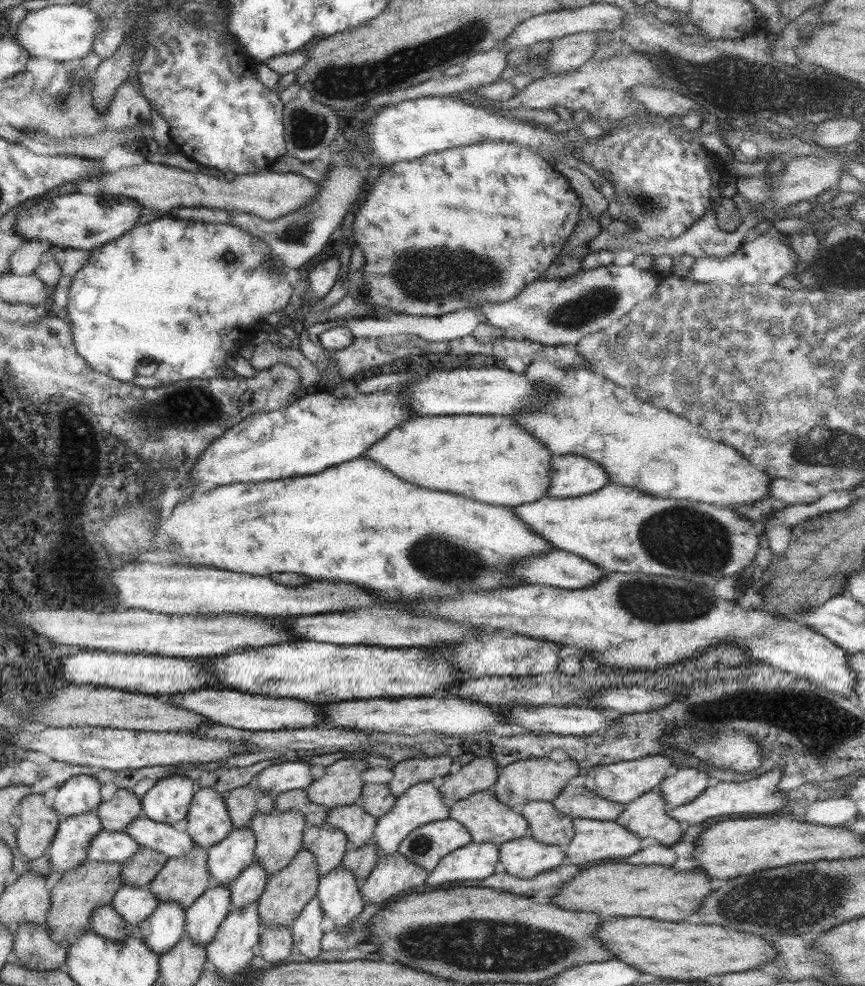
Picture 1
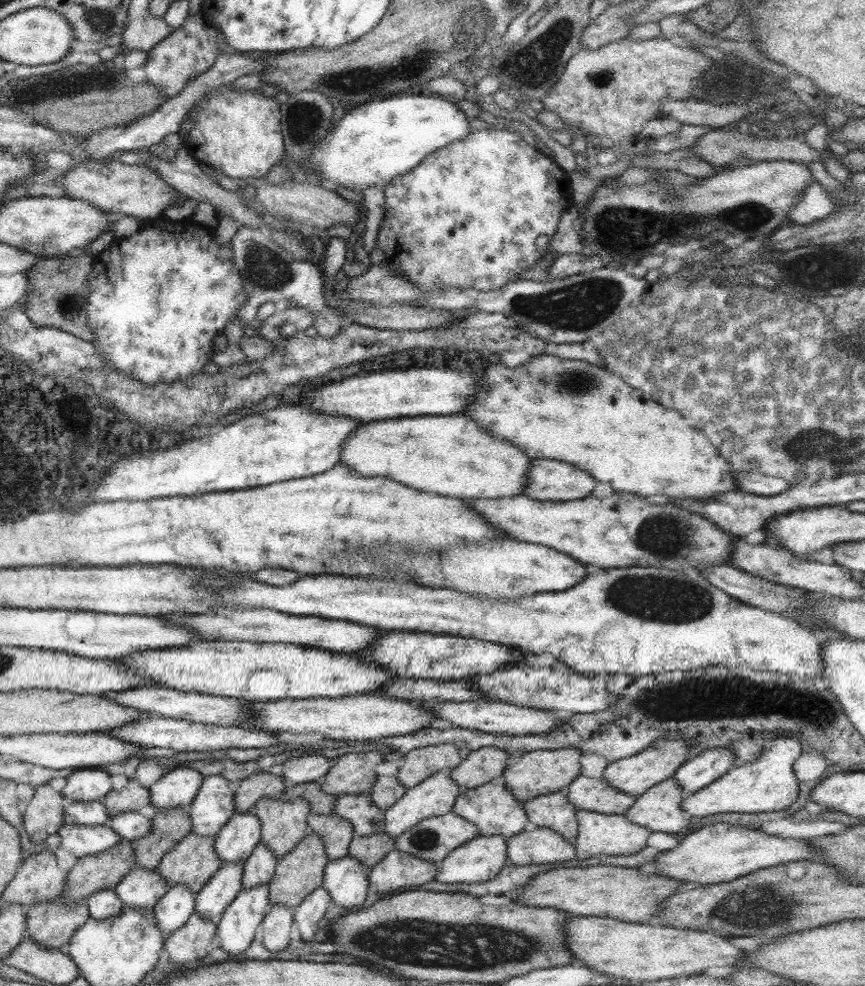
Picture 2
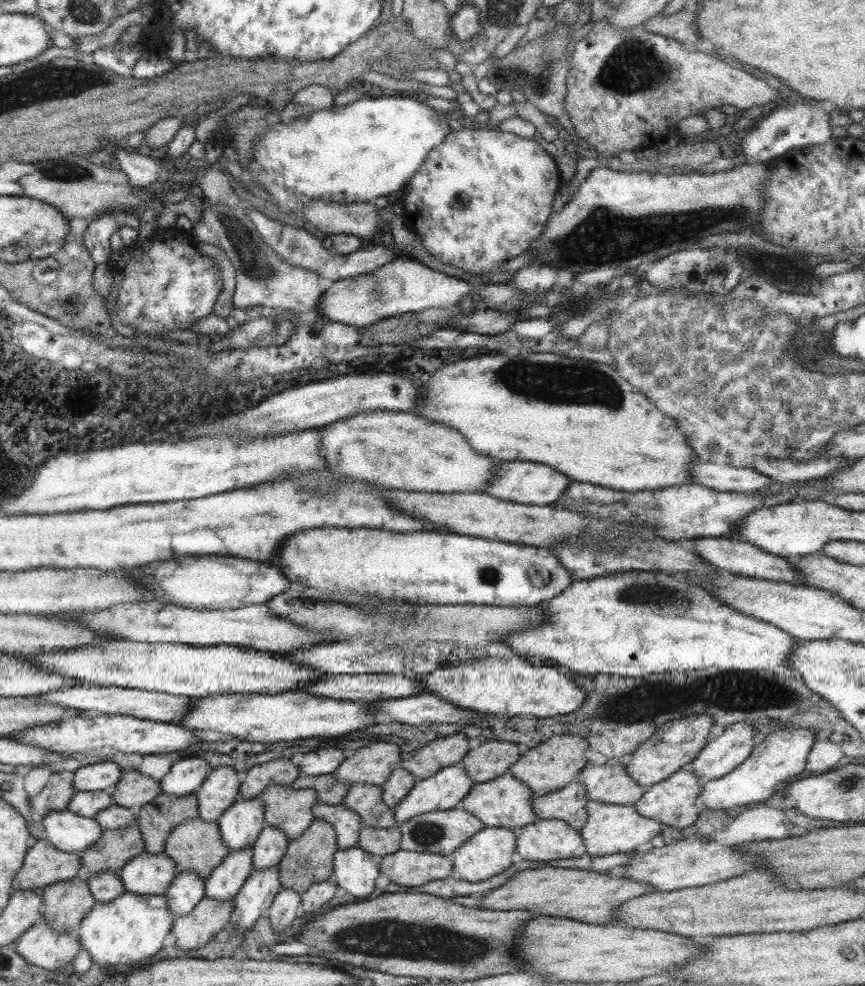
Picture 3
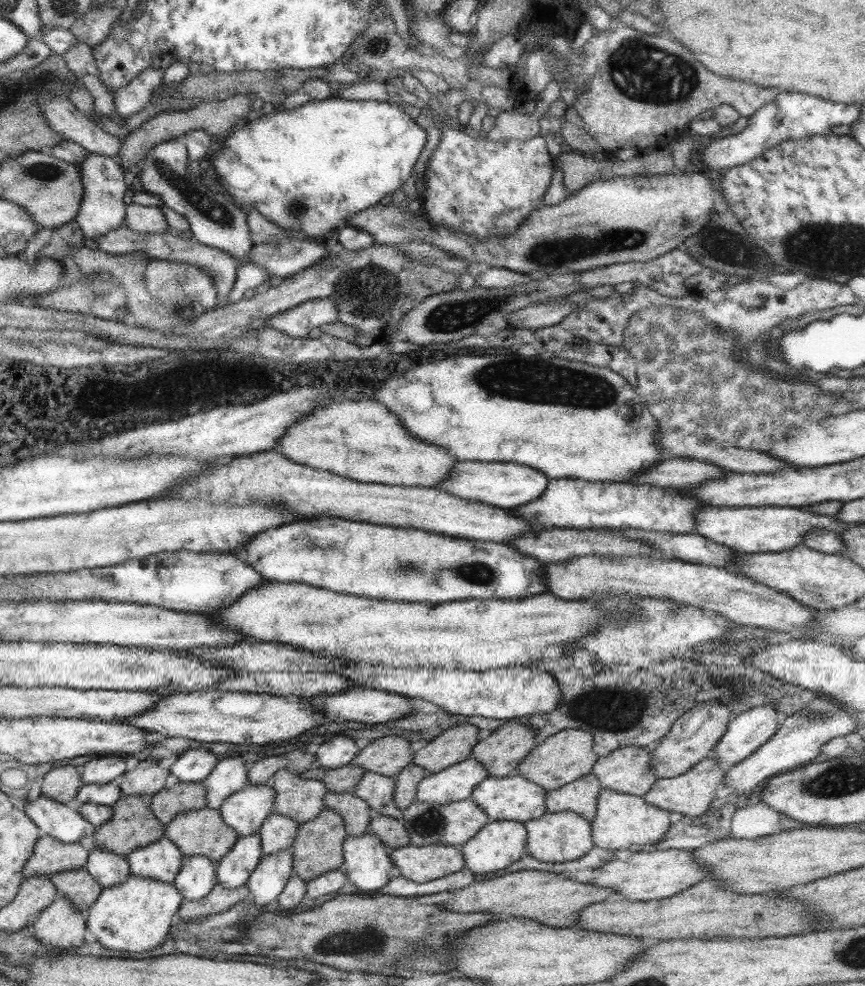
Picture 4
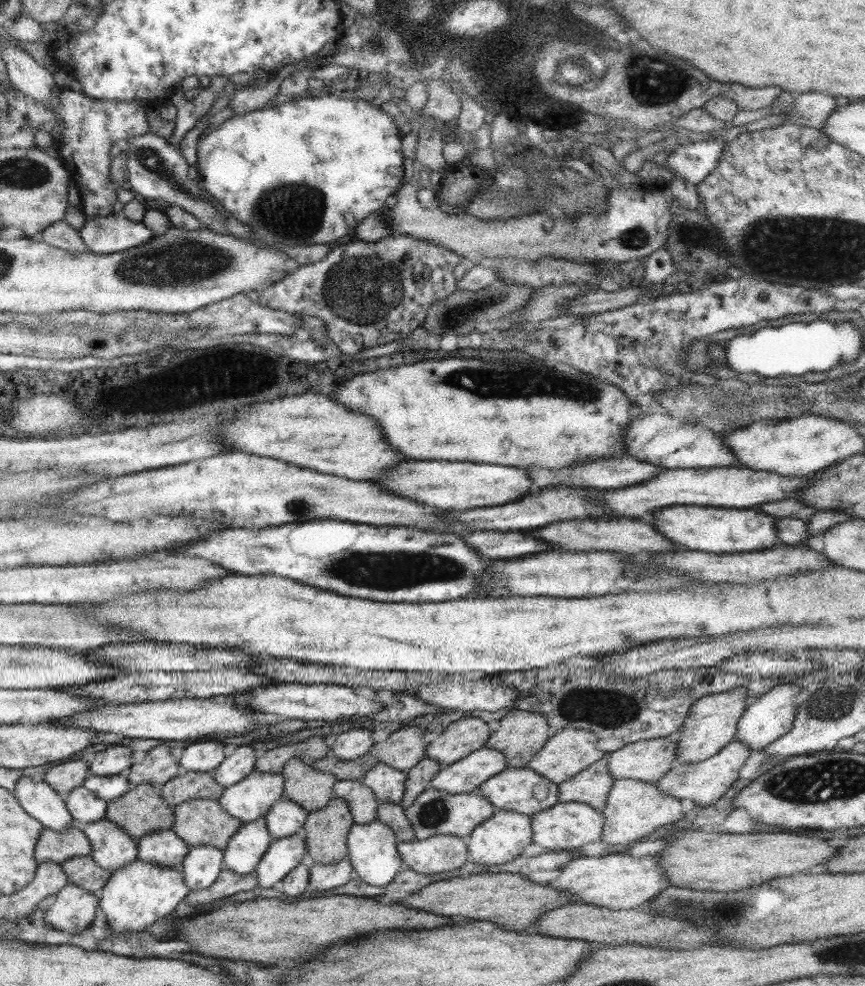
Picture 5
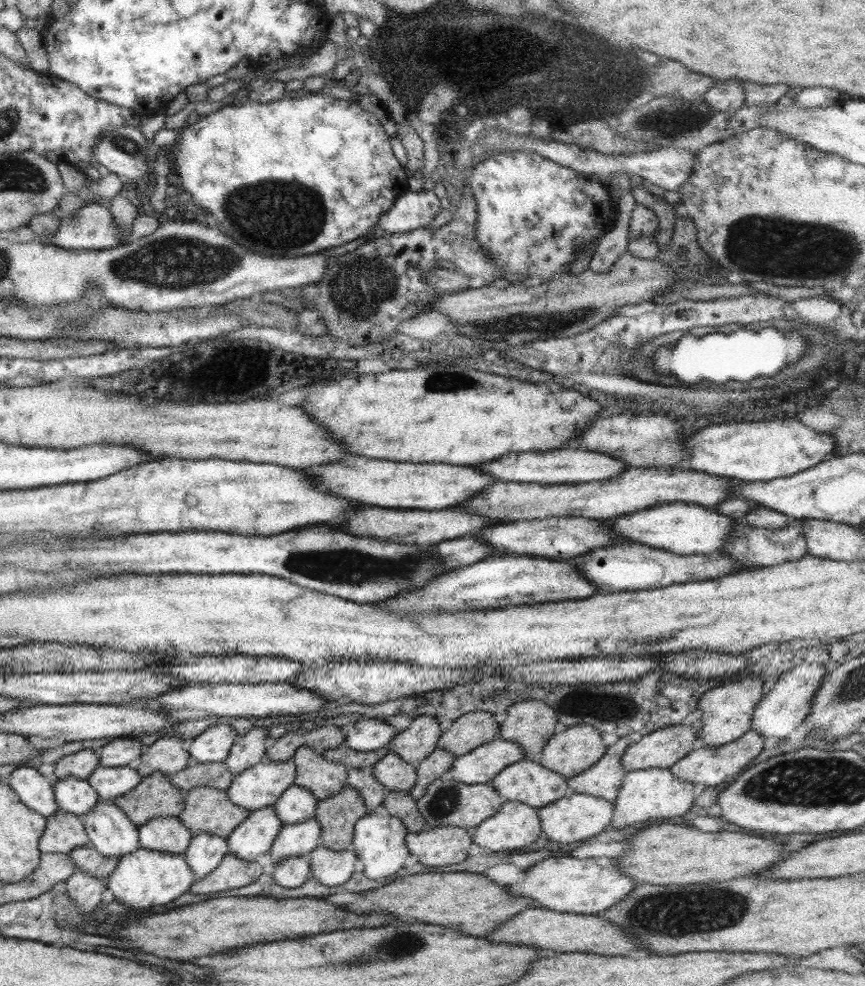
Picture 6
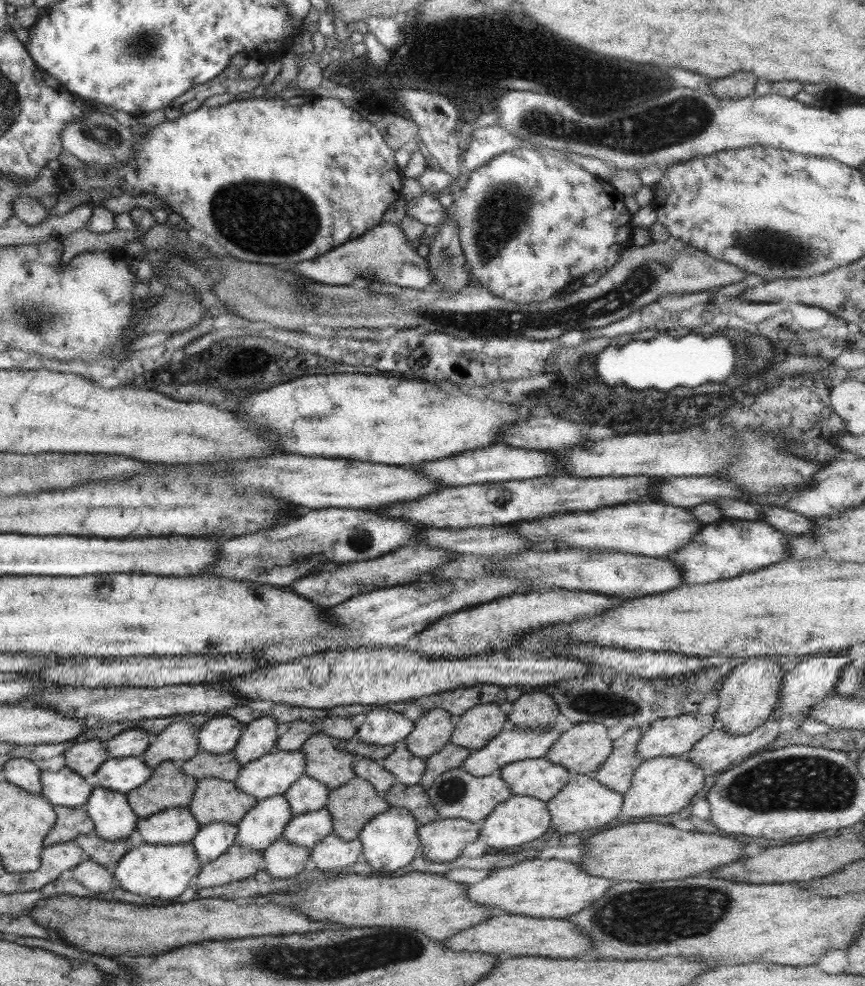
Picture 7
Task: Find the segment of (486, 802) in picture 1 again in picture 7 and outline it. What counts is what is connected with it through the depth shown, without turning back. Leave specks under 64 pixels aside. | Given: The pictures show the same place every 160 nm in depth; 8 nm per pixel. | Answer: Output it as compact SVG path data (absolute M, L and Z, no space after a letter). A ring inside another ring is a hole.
M545 757L526 759L507 764L500 770L502 780L508 785L512 794L537 798L547 803L555 794L567 785L570 771L562 765L554 764Z

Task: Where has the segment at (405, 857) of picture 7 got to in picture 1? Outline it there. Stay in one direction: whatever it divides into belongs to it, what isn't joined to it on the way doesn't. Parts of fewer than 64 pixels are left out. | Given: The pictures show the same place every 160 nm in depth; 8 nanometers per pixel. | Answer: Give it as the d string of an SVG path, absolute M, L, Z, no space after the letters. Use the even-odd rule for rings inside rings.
M340 866L325 875L319 875L317 888L318 900L327 916L333 922L328 925L337 930L337 934L349 933L356 918L363 911L366 900L360 892L357 878L348 869Z

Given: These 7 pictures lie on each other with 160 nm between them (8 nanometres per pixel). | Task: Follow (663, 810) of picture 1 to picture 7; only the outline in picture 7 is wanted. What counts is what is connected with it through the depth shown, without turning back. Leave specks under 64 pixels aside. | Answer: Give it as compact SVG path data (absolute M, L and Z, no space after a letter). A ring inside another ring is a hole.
M772 718L765 720L758 728L743 735L735 735L734 733L728 732L724 727L716 730L711 729L708 734L705 734L693 746L693 749L686 754L686 757L704 770L706 774L710 772L712 774L722 772L734 765L740 764L758 751L764 750L767 744L774 742L774 739L780 736L778 730L780 730L779 722Z

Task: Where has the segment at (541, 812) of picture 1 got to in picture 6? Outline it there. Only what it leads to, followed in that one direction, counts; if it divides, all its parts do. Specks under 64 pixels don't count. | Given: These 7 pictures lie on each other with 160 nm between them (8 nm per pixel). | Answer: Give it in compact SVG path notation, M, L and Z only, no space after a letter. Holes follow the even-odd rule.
M626 735L612 746L607 746L605 753L590 769L567 779L570 792L591 794L613 803L627 773L621 760L630 744L630 735Z

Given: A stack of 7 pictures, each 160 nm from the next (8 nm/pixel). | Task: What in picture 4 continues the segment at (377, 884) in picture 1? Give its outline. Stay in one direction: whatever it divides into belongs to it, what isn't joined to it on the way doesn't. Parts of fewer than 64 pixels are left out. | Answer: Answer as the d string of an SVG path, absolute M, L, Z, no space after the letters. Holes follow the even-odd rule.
M426 845L395 848L389 857L408 880L430 882L465 867L462 851L455 846Z

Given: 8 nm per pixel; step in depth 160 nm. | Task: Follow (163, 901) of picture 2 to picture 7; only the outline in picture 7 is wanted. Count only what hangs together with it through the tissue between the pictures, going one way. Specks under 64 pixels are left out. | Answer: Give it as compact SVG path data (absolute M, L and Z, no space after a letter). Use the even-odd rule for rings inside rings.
M213 822L200 826L191 843L203 864L222 856L236 842L237 834L237 825Z

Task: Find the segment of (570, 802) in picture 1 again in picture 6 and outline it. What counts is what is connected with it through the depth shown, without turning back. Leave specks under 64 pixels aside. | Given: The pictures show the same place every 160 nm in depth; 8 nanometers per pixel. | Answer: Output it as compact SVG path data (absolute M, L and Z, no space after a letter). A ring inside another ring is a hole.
M670 725L644 735L639 742L631 743L625 750L621 764L624 771L648 770L654 768L670 769L675 762L684 758L694 748L694 742L699 737L699 730L692 725Z

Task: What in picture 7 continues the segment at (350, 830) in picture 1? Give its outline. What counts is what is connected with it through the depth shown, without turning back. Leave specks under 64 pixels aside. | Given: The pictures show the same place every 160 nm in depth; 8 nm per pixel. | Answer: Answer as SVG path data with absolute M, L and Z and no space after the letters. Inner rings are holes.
M399 740L395 749L381 761L384 770L392 773L398 783L408 785L419 784L426 767L426 760L415 757L406 746L405 740Z

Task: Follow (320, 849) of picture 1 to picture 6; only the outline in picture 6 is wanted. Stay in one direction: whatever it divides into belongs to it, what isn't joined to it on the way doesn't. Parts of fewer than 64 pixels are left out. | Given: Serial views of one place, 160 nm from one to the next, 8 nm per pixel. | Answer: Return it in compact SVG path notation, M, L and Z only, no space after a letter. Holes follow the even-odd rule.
M350 767L346 770L348 774L346 783L358 791L358 794L360 794L367 806L367 812L373 814L373 810L383 804L385 796L390 790L378 782L378 780L372 776L372 773L366 774L366 772L356 769L357 768Z

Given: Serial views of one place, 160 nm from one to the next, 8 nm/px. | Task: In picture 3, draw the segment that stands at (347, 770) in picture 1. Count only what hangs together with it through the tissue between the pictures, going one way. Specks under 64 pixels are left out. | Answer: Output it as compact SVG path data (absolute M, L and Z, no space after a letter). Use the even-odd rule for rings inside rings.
M378 742L372 746L359 747L356 753L346 757L334 772L336 782L368 783L382 786L392 773L392 766L401 762L400 751L396 743Z

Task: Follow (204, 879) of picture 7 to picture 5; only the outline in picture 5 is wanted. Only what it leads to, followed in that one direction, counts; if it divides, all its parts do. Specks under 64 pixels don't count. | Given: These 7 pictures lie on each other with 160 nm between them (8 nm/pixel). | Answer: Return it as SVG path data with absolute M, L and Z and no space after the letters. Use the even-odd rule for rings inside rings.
M226 866L221 868L218 878L212 886L203 888L202 890L190 891L186 896L186 902L192 906L197 904L208 904L220 898L232 896L237 892L246 892L259 886L259 882L255 871L250 874L240 876L228 870Z

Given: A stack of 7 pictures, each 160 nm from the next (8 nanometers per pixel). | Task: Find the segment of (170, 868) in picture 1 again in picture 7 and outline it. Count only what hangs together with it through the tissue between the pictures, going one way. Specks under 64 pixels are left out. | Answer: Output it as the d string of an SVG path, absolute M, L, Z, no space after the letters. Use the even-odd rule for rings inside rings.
M206 777L197 781L197 787L188 810L200 826L208 823L237 825L257 800L243 793L235 782Z

